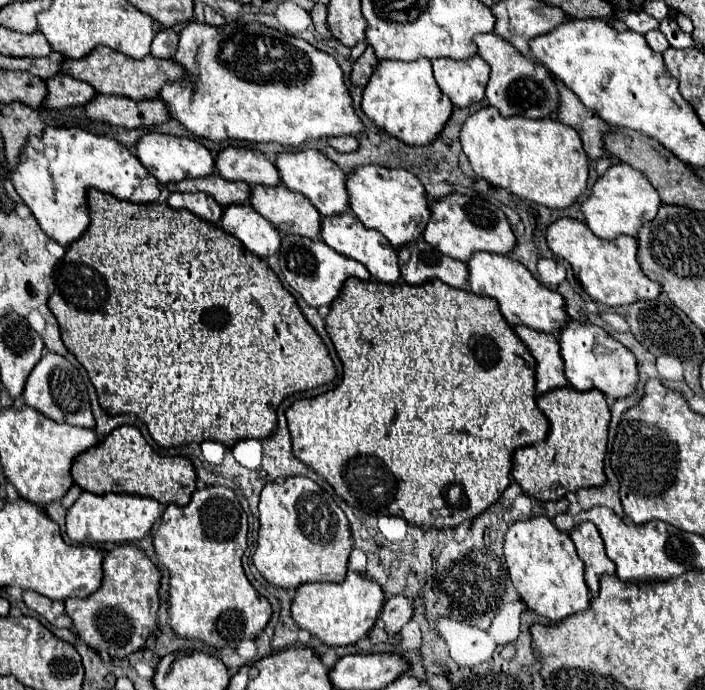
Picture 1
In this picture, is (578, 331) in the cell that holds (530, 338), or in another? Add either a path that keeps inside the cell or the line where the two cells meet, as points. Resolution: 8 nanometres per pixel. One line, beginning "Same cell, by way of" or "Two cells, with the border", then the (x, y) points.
Two cells, with the border (558, 335), (559, 344), (561, 347), (561, 356), (563, 356), (563, 360), (565, 363), (565, 376), (569, 381), (568, 387)

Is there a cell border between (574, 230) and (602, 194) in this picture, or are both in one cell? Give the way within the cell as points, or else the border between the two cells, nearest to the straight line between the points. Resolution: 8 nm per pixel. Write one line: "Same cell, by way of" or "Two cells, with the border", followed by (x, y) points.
Two cells, with the border (583, 220), (584, 223), (587, 224), (587, 226), (597, 236), (600, 236), (605, 240), (615, 240), (615, 238), (618, 238), (622, 235), (637, 238)

